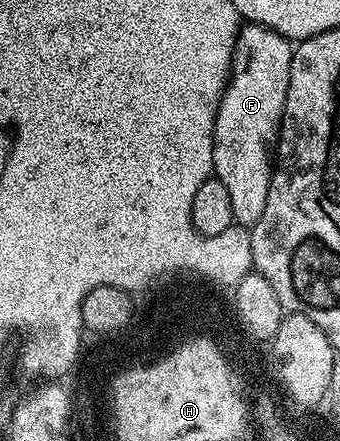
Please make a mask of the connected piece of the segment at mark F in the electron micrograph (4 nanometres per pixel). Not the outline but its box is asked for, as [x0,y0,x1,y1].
[213,23,293,229]

